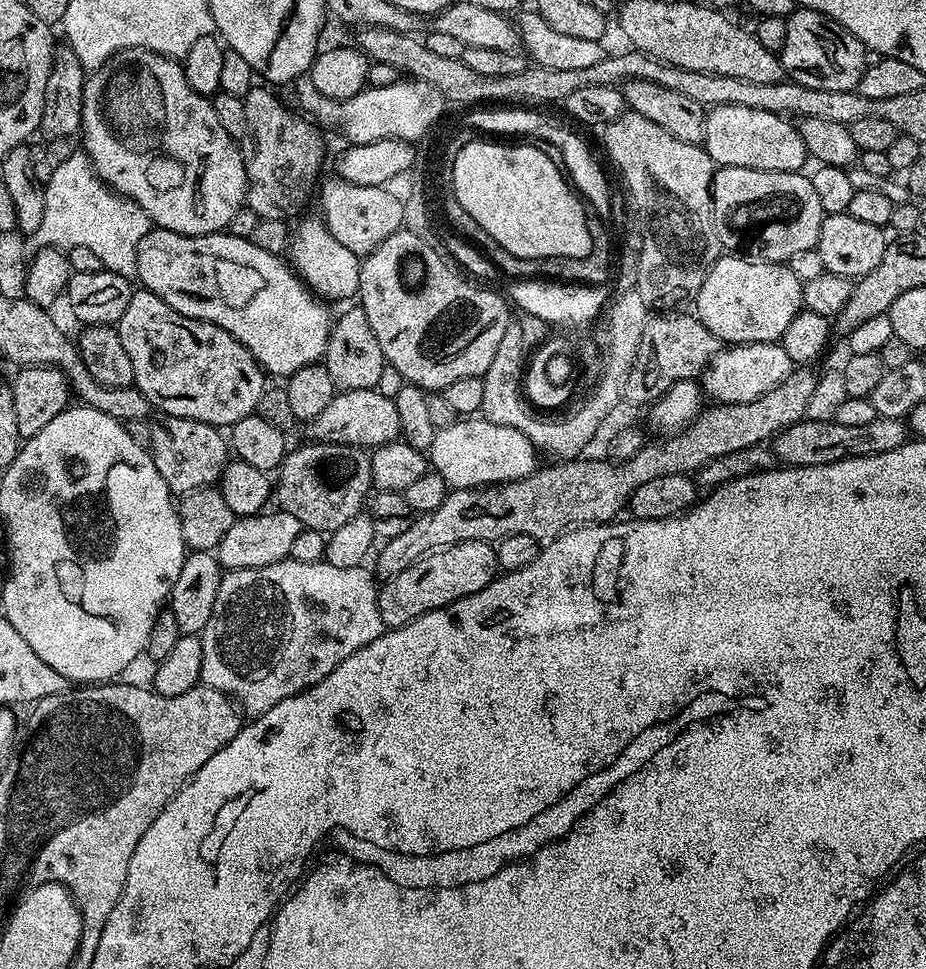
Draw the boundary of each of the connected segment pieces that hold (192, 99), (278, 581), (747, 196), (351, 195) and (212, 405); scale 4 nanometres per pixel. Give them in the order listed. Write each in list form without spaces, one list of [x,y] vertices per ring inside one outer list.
[[[130,48],[123,54],[95,69],[84,81],[84,97],[82,98],[82,122],[80,132],[84,136],[83,151],[87,152],[88,160],[92,163],[94,171],[100,175],[101,180],[114,192],[127,196],[147,214],[149,221],[155,227],[174,230],[178,234],[187,236],[205,236],[211,232],[223,232],[227,229],[230,218],[238,214],[238,210],[245,207],[247,194],[246,166],[243,165],[243,156],[240,153],[240,145],[237,141],[222,130],[218,122],[218,114],[214,114],[214,106],[209,97],[198,94],[190,82],[186,82],[184,65],[179,59],[171,56],[159,56],[157,52],[149,52],[146,48]]]
[[[289,558],[261,568],[225,571],[220,577],[218,594],[214,598],[214,614],[210,614],[210,622],[206,622],[206,626],[198,633],[202,642],[201,681],[207,687],[224,692],[227,696],[232,697],[247,715],[249,712],[249,717],[255,718],[261,716],[266,710],[278,706],[278,702],[282,702],[287,696],[292,696],[295,692],[302,692],[305,688],[311,688],[322,678],[326,678],[326,674],[330,674],[339,664],[350,658],[350,654],[354,654],[360,648],[374,642],[374,638],[378,638],[386,630],[382,622],[382,614],[378,614],[378,598],[376,597],[378,584],[373,573],[369,569],[368,573],[366,569],[367,567],[364,566],[343,568],[342,566],[330,566],[327,562],[319,560],[298,562]]]
[[[717,167],[712,174],[712,221],[721,245],[729,253],[769,262],[788,262],[794,258],[794,254],[815,249],[826,213],[811,179],[804,175],[803,171],[767,172]]]
[[[331,178],[318,188],[320,204],[324,207],[322,219],[329,233],[352,250],[356,256],[363,258],[373,252],[390,234],[401,231],[403,225],[404,200],[394,193],[387,192],[387,187],[358,186],[348,184],[339,178]]]
[[[136,290],[130,298],[130,306],[126,306],[126,314],[122,314],[118,331],[122,350],[126,350],[130,366],[134,366],[133,385],[142,390],[142,394],[146,394],[157,413],[217,426],[231,426],[259,409],[256,407],[264,396],[266,373],[252,357],[250,350],[246,350],[246,346],[238,342],[238,338],[222,330],[222,326],[214,326],[205,320],[186,318],[178,314],[178,310],[166,306],[166,302],[162,302],[162,298],[154,293]]]

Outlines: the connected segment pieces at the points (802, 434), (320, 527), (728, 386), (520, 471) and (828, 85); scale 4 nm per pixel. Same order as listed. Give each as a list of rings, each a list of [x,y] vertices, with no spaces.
[[[876,416],[874,422],[866,422],[863,426],[842,426],[834,418],[812,419],[799,420],[794,426],[772,437],[770,447],[781,465],[793,468],[822,466],[855,456],[886,454],[886,450],[894,450],[898,446],[907,444],[910,439],[910,429],[904,420],[895,420],[885,416]]]
[[[307,443],[285,455],[274,492],[278,500],[280,496],[279,507],[294,514],[301,526],[331,534],[361,512],[373,491],[370,455],[349,444]]]
[[[754,342],[733,344],[716,353],[715,358],[702,373],[702,392],[705,397],[722,404],[741,404],[762,398],[774,386],[794,371],[790,354],[778,342]]]
[[[458,418],[450,426],[436,429],[434,442],[426,453],[431,467],[447,482],[449,489],[482,488],[526,478],[537,471],[538,449],[517,428],[495,424],[483,418]]]
[[[797,7],[787,16],[786,42],[778,53],[785,73],[796,83],[814,90],[859,89],[864,69],[870,63],[864,44],[850,30],[834,22],[824,12]]]

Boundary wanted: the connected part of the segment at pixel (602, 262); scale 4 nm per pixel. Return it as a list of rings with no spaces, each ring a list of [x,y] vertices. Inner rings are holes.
[[[450,196],[448,200],[448,214],[452,218],[452,222],[464,230],[464,233],[468,236],[469,241],[473,245],[476,244],[482,251],[488,252],[488,256],[492,259],[492,264],[496,268],[501,268],[509,278],[524,278],[530,280],[542,280],[547,279],[552,281],[560,281],[564,284],[585,284],[585,285],[600,285],[608,284],[610,278],[608,278],[608,267],[613,267],[614,264],[614,252],[610,248],[604,252],[604,239],[609,236],[601,236],[600,232],[596,232],[596,252],[594,256],[588,256],[588,262],[568,262],[568,258],[546,258],[545,260],[527,260],[526,258],[518,258],[514,254],[510,254],[510,250],[506,250],[502,246],[498,246],[498,242],[494,242],[490,238],[490,234],[486,234],[486,230],[482,230],[482,226],[478,226],[478,222],[474,222],[474,218],[470,218],[470,214],[466,214],[466,210],[463,210],[461,203],[458,202],[456,196]]]

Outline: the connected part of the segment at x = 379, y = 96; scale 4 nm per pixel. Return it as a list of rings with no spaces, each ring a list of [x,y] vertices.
[[[306,78],[295,81],[294,89],[304,100],[312,100],[312,112],[324,124],[340,124],[349,145],[400,139],[417,142],[440,120],[446,101],[433,85],[413,78],[397,79],[395,84],[374,88],[365,86],[354,98],[331,100],[314,90],[314,82]]]

